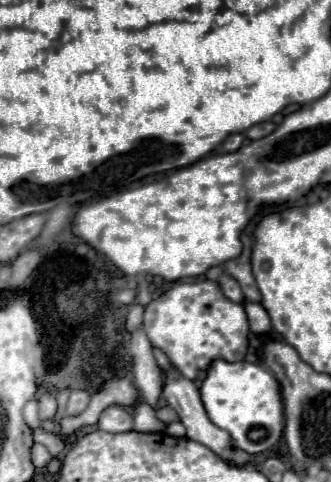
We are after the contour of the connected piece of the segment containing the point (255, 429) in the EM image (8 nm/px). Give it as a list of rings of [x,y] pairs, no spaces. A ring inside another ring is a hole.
[[[218,359],[208,369],[208,375],[200,387],[200,395],[210,421],[216,427],[226,429],[238,449],[256,455],[270,451],[278,443],[284,429],[282,395],[276,377],[266,371],[264,365],[246,361],[226,363]]]

